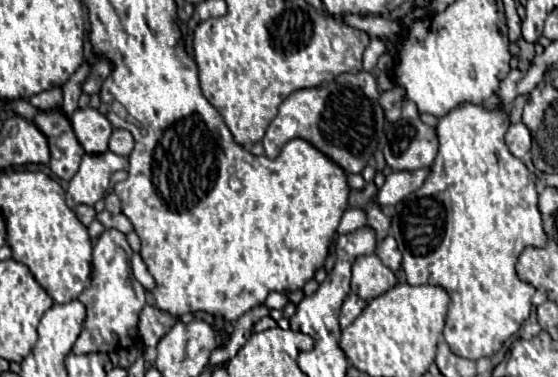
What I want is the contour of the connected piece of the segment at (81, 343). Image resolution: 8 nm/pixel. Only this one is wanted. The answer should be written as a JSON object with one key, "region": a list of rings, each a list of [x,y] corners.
{"region":[[[104,230],[94,246],[92,260],[92,282],[78,296],[78,300],[86,306],[88,314],[84,320],[82,334],[78,336],[72,352],[74,354],[90,354],[90,352],[110,352],[114,348],[130,348],[136,344],[136,326],[138,314],[144,308],[134,294],[130,280],[130,260],[122,250],[124,234],[118,230]]]}

